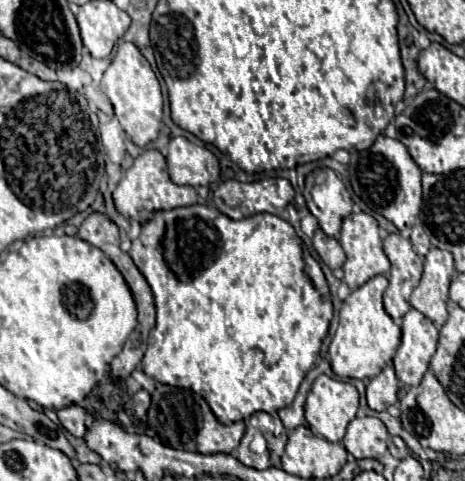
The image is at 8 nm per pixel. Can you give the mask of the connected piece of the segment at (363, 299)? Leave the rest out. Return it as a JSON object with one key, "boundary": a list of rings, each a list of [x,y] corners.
{"boundary":[[[374,276],[360,288],[356,288],[340,308],[340,324],[330,342],[328,354],[336,376],[340,378],[374,378],[392,362],[392,356],[400,344],[400,326],[386,314],[382,306],[382,294],[388,286],[384,276]]]}

